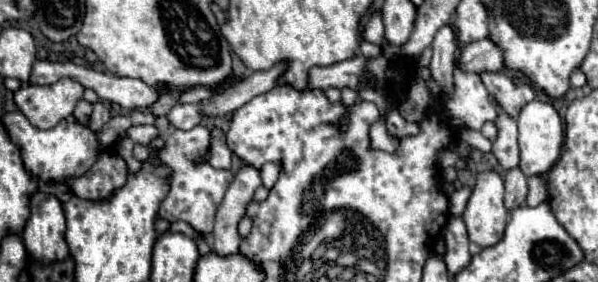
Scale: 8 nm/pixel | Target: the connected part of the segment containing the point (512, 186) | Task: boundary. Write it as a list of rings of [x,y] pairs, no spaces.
[[[510,169],[504,175],[504,183],[506,183],[506,197],[504,197],[504,205],[508,211],[520,207],[526,203],[526,177],[520,169]]]

